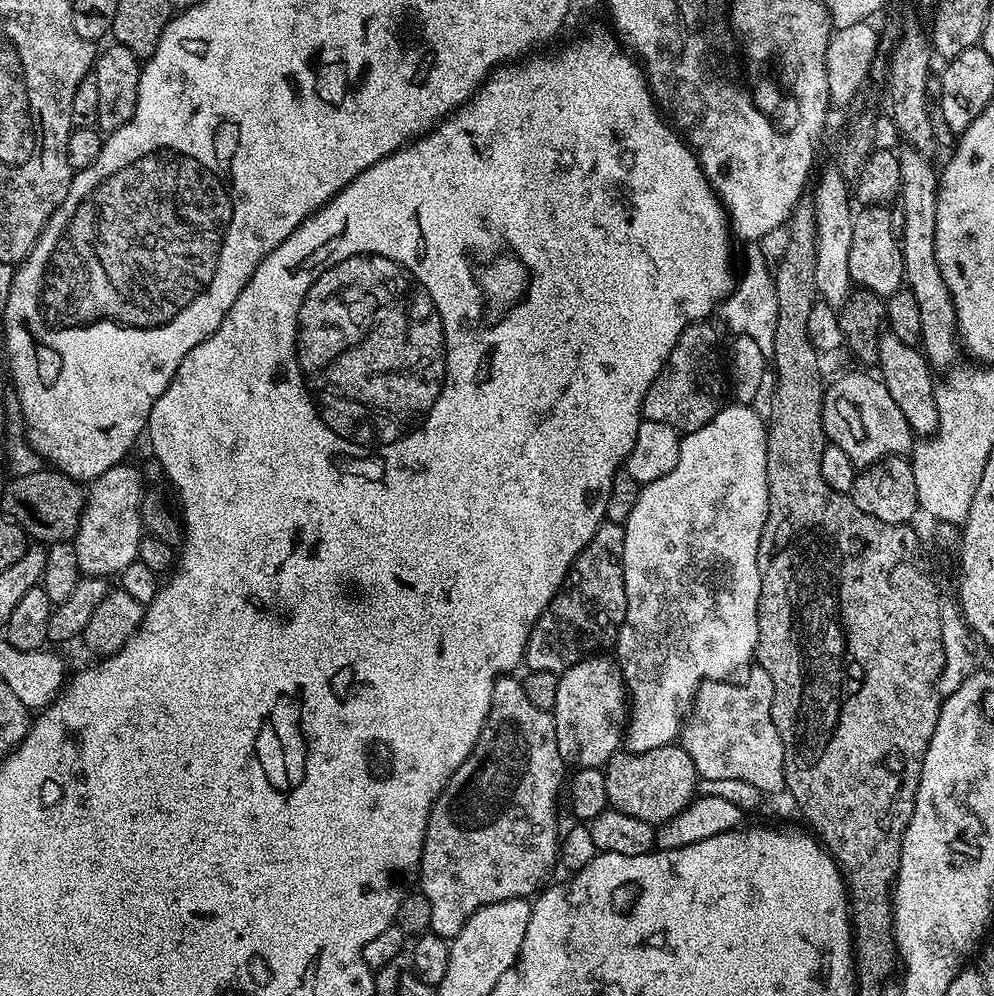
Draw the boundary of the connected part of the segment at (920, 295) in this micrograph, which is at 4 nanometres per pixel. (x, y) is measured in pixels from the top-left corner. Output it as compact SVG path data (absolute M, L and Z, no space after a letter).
M907 146L901 147L898 152L898 166L902 166L902 182L900 183L900 204L901 216L898 216L898 239L902 250L902 262L904 263L904 284L907 291L914 294L918 301L918 318L922 321L922 334L920 335L919 347L922 349L925 358L933 369L948 370L953 367L956 360L956 348L958 352L958 333L956 330L956 311L954 302L946 282L942 278L942 270L938 266L936 257L936 227L938 226L938 190L940 182L936 170L932 170L928 162L929 157L917 148Z

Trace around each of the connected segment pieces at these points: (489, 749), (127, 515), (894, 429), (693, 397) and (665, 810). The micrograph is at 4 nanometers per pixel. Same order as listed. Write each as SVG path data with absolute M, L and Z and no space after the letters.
M512 674L499 676L494 682L492 705L488 711L486 722L482 726L482 734L478 734L478 742L474 746L474 750L466 758L466 762L462 762L462 766L458 766L458 770L454 770L454 774L446 782L442 794L438 794L434 806L430 810L430 818L428 819L426 834L424 835L424 845L420 855L420 867L418 869L420 884L418 884L418 888L430 902L430 931L435 936L445 938L456 936L462 930L462 926L466 926L470 914L474 914L479 908L484 908L488 904L516 902L521 898L535 897L548 887L553 879L552 871L558 868L562 827L560 828L559 822L556 821L556 799L559 796L561 799L562 789L566 784L566 772L564 776L566 765L562 754L558 750L556 718L551 711L548 712L535 707L526 698L521 681L514 677L515 675Z
M121 462L106 470L106 474L91 481L87 489L80 528L74 537L74 564L83 575L116 578L130 562L138 559L138 542L142 535L140 503L144 501L146 484L141 469L128 463Z
M848 372L824 390L825 437L837 444L858 466L877 464L885 456L904 456L914 447L914 433L883 381L864 372Z
M697 322L682 330L658 378L654 378L650 390L646 390L643 419L666 422L677 432L687 434L706 426L710 418L720 412L725 403L726 376L720 373L720 336L710 325Z
M673 742L658 750L617 751L604 768L609 805L622 814L630 814L653 826L665 824L697 795L698 777L690 754Z

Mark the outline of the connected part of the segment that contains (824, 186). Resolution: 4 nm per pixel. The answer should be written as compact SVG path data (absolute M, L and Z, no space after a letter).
M839 167L826 169L817 182L815 179L814 188L815 184L814 207L816 209L818 263L816 273L814 273L814 282L819 299L839 310L854 286L850 278L850 238L854 238L854 230L852 229L854 204L850 199L850 184L844 180Z

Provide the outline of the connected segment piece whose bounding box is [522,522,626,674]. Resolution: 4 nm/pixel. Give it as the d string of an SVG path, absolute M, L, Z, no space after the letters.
M607 522L594 530L594 538L574 558L560 589L534 622L524 648L523 667L527 671L552 671L563 674L580 660L604 650L615 641L626 618L624 589L624 526Z

